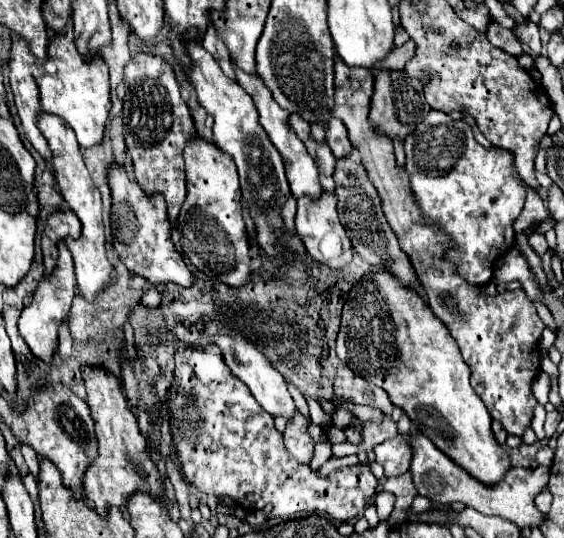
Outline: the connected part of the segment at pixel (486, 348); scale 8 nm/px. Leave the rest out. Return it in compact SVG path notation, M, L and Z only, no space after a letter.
M339 57L335 59L335 111L331 113L333 117L341 119L349 131L349 139L353 141L353 147L361 153L363 165L367 169L367 175L373 179L373 185L377 187L381 199L383 199L383 211L385 217L391 225L391 229L399 235L399 243L401 249L411 257L419 281L427 293L427 301L429 307L433 309L433 313L447 325L451 337L455 339L455 343L461 349L463 361L469 365L471 369L471 385L475 389L475 393L481 397L481 401L485 403L485 407L489 409L491 417L497 419L507 433L523 437L525 429L531 427L531 419L533 419L533 407L537 405L537 399L533 397L531 391L531 383L533 379L539 375L541 371L541 347L539 347L539 339L541 339L541 331L545 329L543 321L539 319L535 305L529 301L529 297L525 295L523 289L515 289L515 291L505 291L503 295L479 295L479 289L471 283L467 283L463 277L459 277L459 273L455 271L455 267L447 261L443 261L443 251L447 251L447 247L451 247L449 237L437 229L437 225L429 223L427 219L423 219L421 211L417 209L413 197L411 197L411 189L409 189L409 177L403 169L397 167L395 155L393 153L393 141L385 135L377 135L377 131L371 127L367 115L369 115L369 101L373 95L373 73L369 69L351 69L347 67Z

